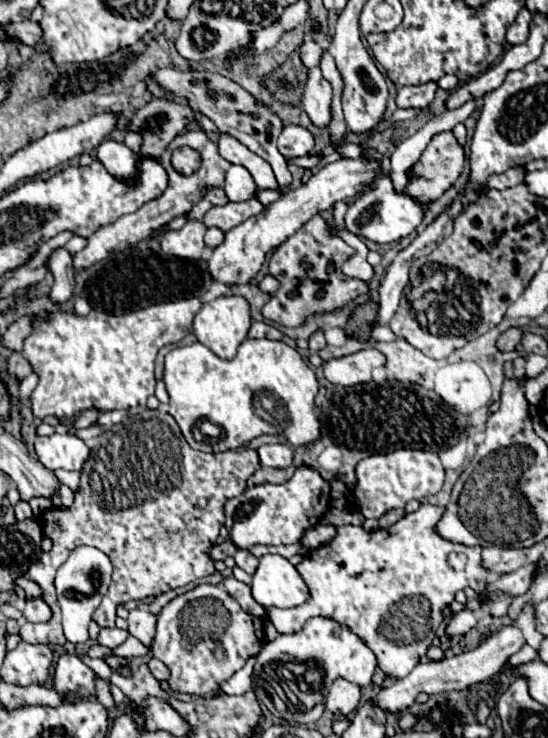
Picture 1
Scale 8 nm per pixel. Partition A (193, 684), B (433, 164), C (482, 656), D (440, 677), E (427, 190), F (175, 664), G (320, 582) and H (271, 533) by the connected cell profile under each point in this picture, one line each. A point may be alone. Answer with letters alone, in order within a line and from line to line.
A F
B E
C D
G
H

